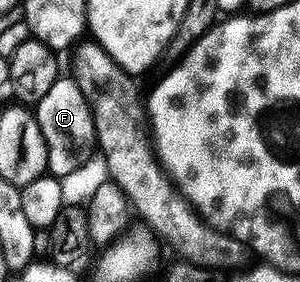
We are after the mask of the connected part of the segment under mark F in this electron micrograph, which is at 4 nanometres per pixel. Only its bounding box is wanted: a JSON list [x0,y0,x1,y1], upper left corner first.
[36,77,95,180]

